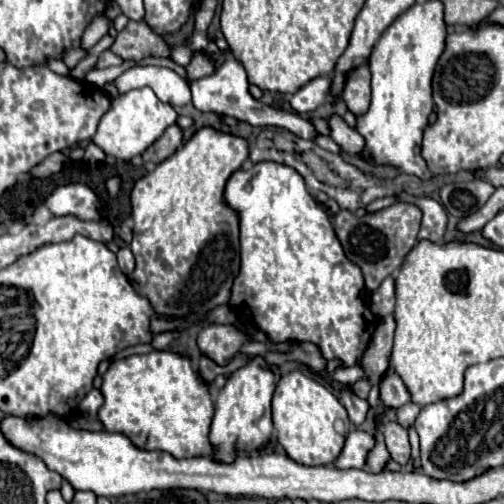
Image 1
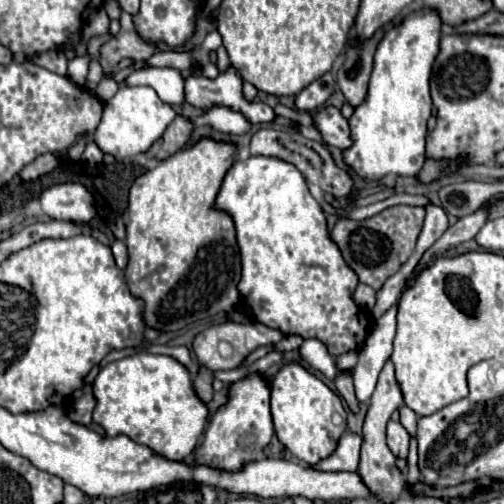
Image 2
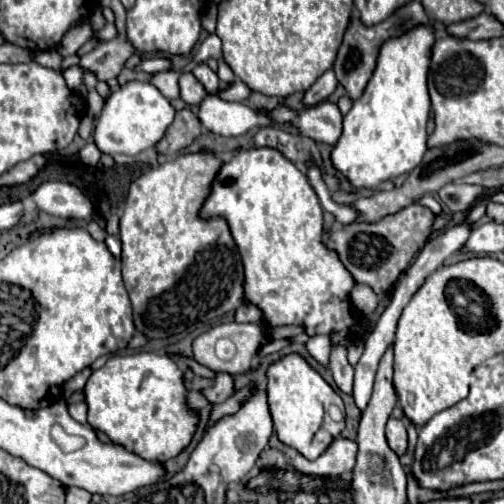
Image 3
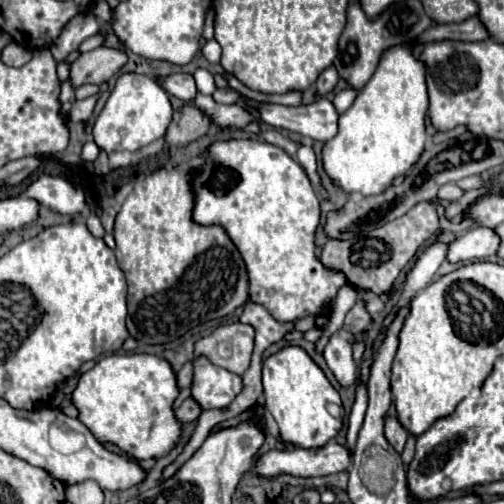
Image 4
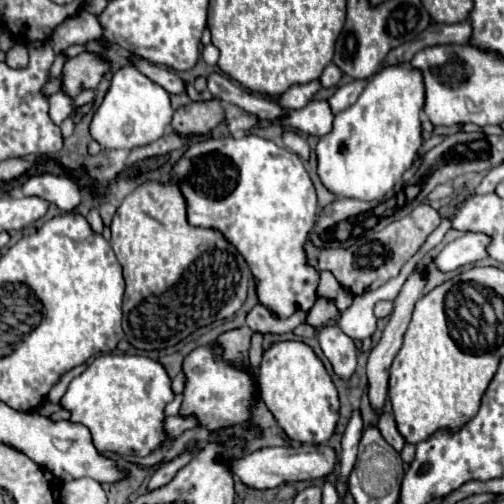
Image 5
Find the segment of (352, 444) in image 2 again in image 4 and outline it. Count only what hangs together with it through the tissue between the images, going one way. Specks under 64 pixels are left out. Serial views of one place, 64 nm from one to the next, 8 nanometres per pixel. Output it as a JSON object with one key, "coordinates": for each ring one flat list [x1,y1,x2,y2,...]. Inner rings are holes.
{"coordinates":[[330,440,324,448,318,448,318,450,302,450,302,448,296,448,294,452,272,450,268,454,264,454,260,460,254,462,254,472,262,474,262,476,278,476,282,472,282,474,292,474,292,476,314,478,314,476,326,476,326,474,344,472,344,470,348,470,350,464,352,464,350,448,344,446,344,444,338,444,336,440]]}

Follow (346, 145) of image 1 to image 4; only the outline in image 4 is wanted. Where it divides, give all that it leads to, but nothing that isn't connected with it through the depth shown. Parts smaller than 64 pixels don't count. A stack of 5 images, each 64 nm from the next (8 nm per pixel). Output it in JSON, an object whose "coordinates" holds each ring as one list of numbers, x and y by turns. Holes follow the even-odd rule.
{"coordinates":[[320,98,308,106,280,106,264,104,260,106,260,120,276,126,298,132,306,138,328,142,338,132,338,112,334,104,326,98]]}

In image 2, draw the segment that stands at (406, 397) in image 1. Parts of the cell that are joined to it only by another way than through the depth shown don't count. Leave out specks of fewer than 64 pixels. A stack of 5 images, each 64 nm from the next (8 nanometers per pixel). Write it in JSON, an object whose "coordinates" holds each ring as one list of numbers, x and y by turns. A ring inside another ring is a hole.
{"coordinates":[[388,362,380,372,380,378,378,378,378,384,372,394,370,408,368,408,368,414,364,420,364,432,362,432,364,444,362,444,360,468,358,468,358,472,360,472,360,476,364,476,364,482,368,484,368,488,372,488,372,492,376,492,376,498,384,500,384,502,396,500,404,490,404,476,396,470,396,466,394,466,396,458,392,456,392,452,386,446,386,424,388,424,392,412,398,410,398,406,402,406,402,404,404,404,404,394,394,376,394,366,392,366,392,362]]}

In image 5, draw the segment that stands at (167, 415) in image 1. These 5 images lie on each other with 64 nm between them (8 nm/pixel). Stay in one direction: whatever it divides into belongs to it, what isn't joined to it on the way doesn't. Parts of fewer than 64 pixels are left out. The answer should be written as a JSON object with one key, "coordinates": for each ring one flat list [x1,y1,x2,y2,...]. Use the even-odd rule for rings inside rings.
{"coordinates":[[104,354,92,360,86,372,82,372,78,378,70,382,62,398,62,406,72,412,70,416,72,422,80,422,90,430,92,440,100,452,148,456,168,440,168,434,164,430,164,420,166,420,164,406,172,400,174,400,172,380,166,368,158,360,146,356,130,356,130,354]]}

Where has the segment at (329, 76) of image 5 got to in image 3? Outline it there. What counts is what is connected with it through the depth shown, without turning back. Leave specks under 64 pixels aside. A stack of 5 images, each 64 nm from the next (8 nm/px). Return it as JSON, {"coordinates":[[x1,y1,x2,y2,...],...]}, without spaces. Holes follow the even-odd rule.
{"coordinates":[[332,70,324,72,324,76,320,76,320,78,306,90,304,100,302,100,304,106,316,106,316,104,324,102,324,100,334,92,336,86,338,86,338,82,336,82,334,72,332,72]]}

